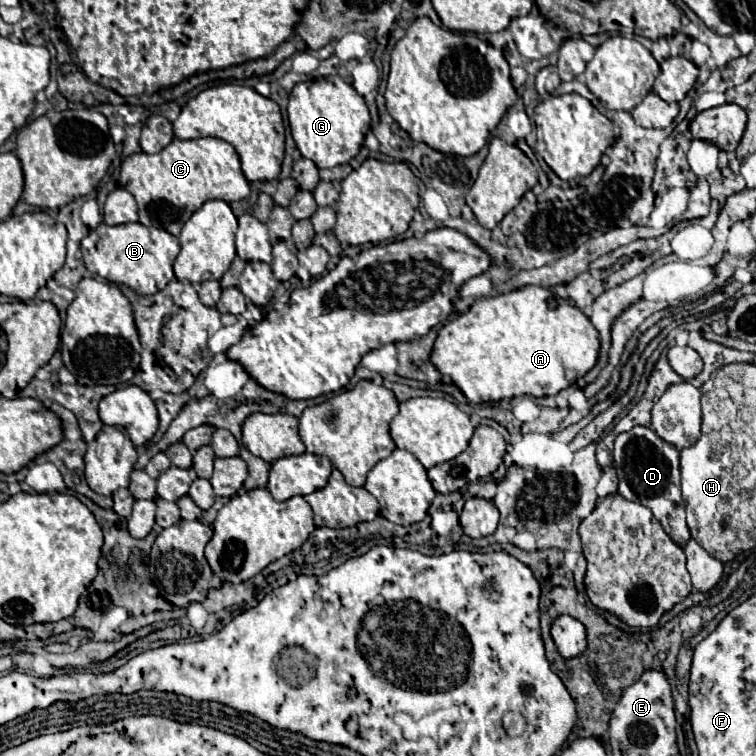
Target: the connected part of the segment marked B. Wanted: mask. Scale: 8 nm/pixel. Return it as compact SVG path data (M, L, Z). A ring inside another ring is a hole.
M139 222L107 226L99 224L81 241L85 268L101 278L133 288L137 294L155 294L173 278L173 260L179 254L179 240L163 228L143 226Z

